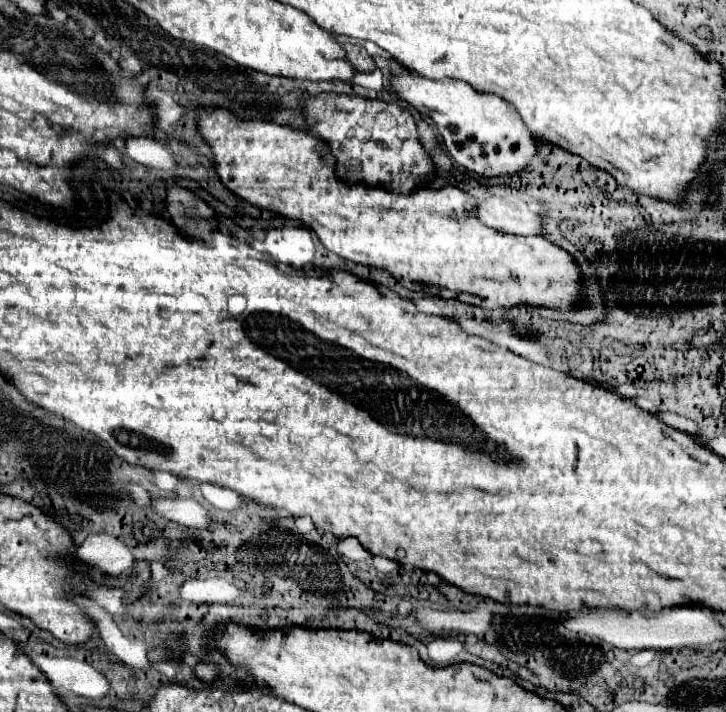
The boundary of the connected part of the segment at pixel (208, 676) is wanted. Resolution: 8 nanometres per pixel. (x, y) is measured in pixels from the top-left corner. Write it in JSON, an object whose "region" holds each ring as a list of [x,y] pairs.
{"region":[[[198,661],[196,665],[194,665],[194,675],[200,679],[200,681],[204,681],[204,683],[214,683],[214,679],[218,677],[218,667],[216,667],[216,663],[212,663],[212,661]]]}

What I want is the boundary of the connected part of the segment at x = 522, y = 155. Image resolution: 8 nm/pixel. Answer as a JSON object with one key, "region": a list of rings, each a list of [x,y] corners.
{"region":[[[416,73],[392,77],[392,89],[422,115],[430,117],[442,135],[442,143],[452,159],[478,177],[512,177],[522,173],[536,155],[534,135],[528,131],[516,109],[492,93],[480,93],[472,85],[456,79],[424,79]]]}

